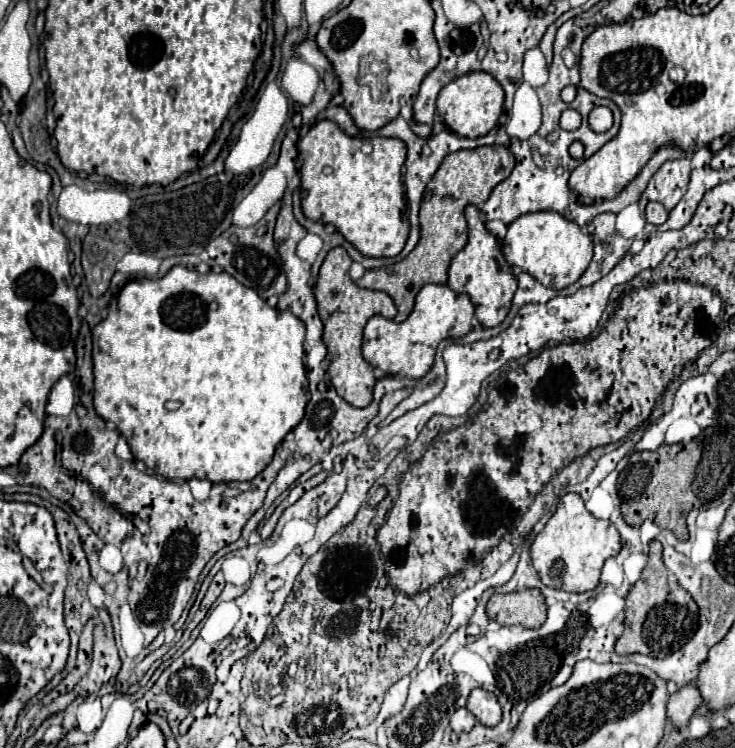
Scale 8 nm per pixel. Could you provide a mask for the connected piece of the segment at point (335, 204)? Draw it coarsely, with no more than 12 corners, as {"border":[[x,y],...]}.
{"border":[[322,119],[302,139],[308,219],[364,257],[408,239],[400,139],[364,153]]}

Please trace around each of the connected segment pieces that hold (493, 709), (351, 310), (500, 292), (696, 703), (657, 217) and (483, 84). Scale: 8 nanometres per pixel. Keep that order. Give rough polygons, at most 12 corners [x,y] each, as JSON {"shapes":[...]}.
{"shapes":[[[474,689],[468,711],[482,725],[498,725],[502,709],[494,693]],[[334,247],[314,297],[324,323],[326,373],[352,407],[372,403],[360,349],[372,315],[394,319],[382,291],[356,287],[352,259]],[[474,205],[448,287],[484,327],[510,311],[516,277]],[[696,685],[678,689],[668,701],[668,717],[686,729],[700,707]],[[648,203],[644,215],[652,225],[662,225],[668,211],[662,203]],[[492,75],[448,83],[436,111],[452,133],[476,139],[498,125],[504,89]]]}

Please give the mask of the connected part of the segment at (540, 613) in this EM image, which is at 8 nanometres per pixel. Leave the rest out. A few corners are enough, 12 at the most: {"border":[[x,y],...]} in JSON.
{"border":[[536,589],[492,595],[488,617],[534,629],[546,621]]}

